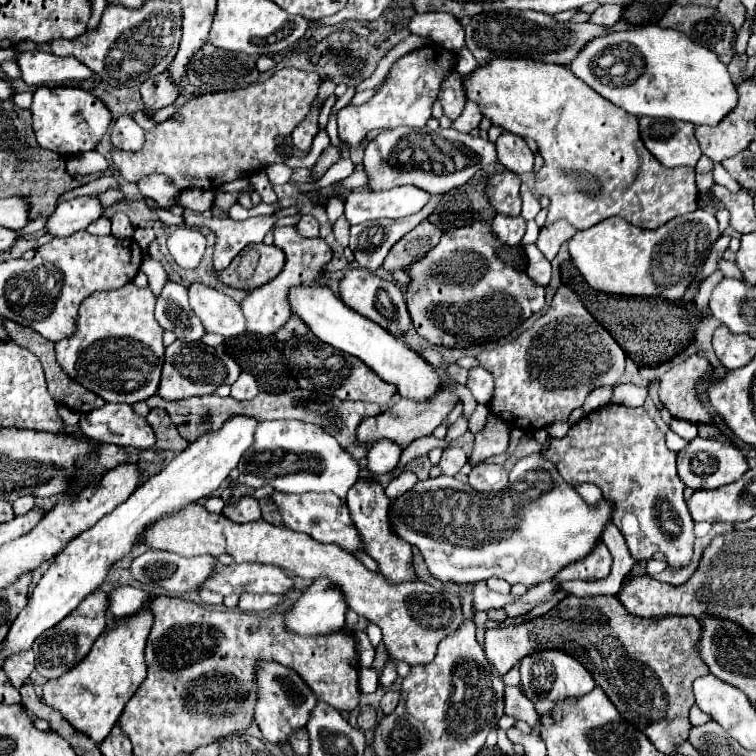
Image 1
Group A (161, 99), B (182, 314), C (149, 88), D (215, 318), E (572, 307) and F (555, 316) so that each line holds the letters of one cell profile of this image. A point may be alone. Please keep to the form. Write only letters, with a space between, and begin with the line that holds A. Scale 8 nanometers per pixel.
A C
B
D
E F

